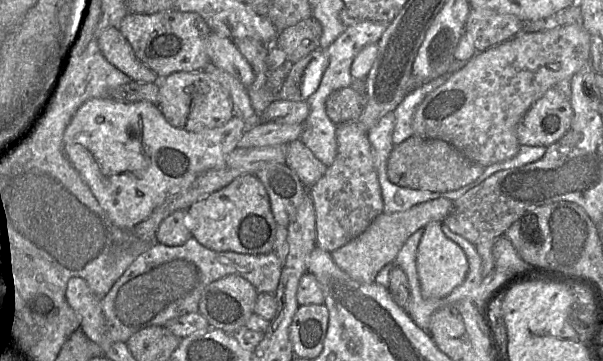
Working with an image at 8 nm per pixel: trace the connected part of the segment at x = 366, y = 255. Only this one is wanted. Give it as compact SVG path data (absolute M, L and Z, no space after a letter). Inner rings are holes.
M438 198L426 201L402 212L381 213L368 228L344 246L331 252L334 263L350 277L364 282L375 282L377 273L388 263L393 262L407 239L418 229L430 222L443 221L452 211L453 201Z

